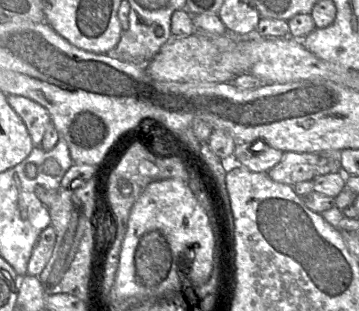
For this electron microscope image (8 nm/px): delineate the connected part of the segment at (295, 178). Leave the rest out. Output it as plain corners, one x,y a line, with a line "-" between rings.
284,152
281,161
268,171
275,182
294,186
299,182
313,181
320,162
318,153

